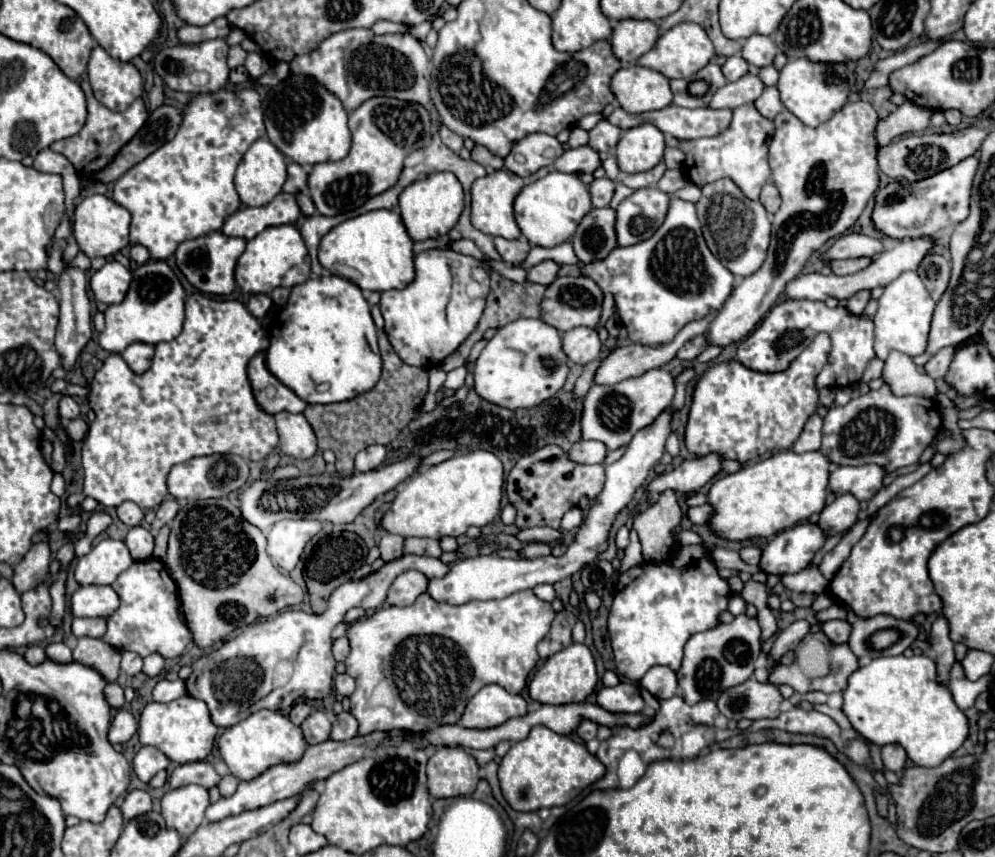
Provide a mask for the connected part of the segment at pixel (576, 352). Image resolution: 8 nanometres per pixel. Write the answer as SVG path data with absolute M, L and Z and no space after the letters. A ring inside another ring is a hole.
M580 326L562 334L562 346L564 346L564 354L568 354L568 358L574 364L584 366L600 356L602 342L594 328Z

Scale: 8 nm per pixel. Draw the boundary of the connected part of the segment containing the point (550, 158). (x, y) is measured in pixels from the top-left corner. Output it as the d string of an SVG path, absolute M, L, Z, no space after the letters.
M528 134L520 142L512 144L508 158L504 158L504 168L528 178L542 166L552 166L556 158L562 156L560 142L550 134Z

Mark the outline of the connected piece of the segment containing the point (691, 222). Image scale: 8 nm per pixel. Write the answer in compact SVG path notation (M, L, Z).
M672 198L668 206L668 214L664 224L652 234L652 238L626 246L616 248L608 258L582 264L582 276L592 278L604 294L614 296L616 312L620 316L620 324L628 330L630 342L640 342L642 346L664 346L664 342L672 342L672 338L692 320L704 318L704 314L710 314L712 310L720 310L726 298L732 292L732 286L736 282L734 274L720 264L720 260L708 250L700 222L696 216L696 206L692 202L684 202L680 198Z

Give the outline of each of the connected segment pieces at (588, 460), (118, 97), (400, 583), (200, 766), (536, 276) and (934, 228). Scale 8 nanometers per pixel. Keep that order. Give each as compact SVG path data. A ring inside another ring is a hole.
M580 440L570 450L570 458L580 464L602 464L606 454L608 448L596 440Z
M96 46L88 62L88 80L100 104L110 110L122 112L144 92L144 82L136 66L120 62Z
M406 570L392 582L386 602L392 606L410 606L422 592L426 592L426 588L428 578L424 574L418 570Z
M188 762L188 764L180 764L172 770L168 784L172 790L180 788L180 786L188 786L188 784L198 784L204 788L214 788L218 786L218 782L222 780L222 776L216 772L216 768L210 762Z
M544 260L528 270L528 282L538 282L548 286L556 280L556 274L558 274L558 264L554 260Z
M970 156L960 164L918 182L892 180L884 188L880 188L874 196L874 208L870 214L874 228L888 238L904 240L904 238L934 236L942 228L952 228L960 224L964 218L968 218L970 190L972 190L972 178L976 174L976 168L978 168L978 160Z

